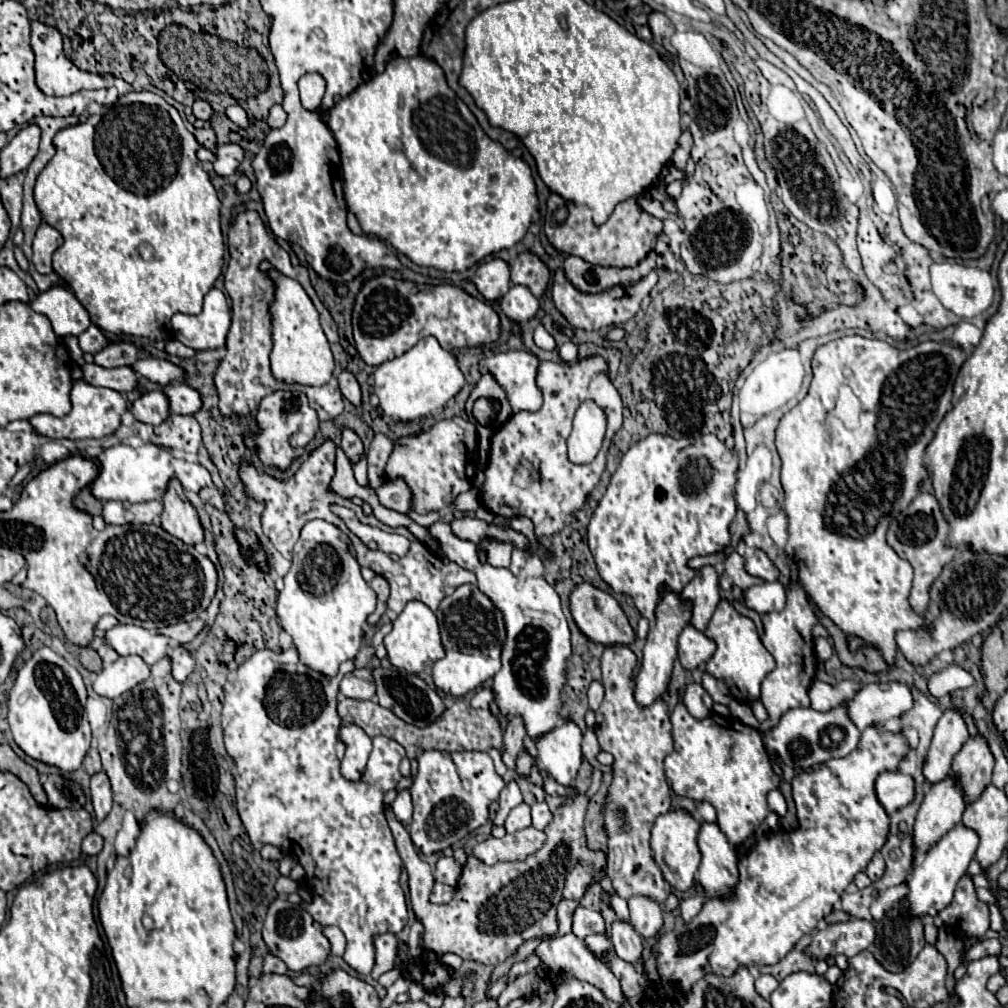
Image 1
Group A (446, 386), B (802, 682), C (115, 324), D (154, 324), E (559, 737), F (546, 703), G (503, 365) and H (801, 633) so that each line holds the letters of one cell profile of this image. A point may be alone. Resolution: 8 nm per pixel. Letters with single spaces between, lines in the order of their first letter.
A
B H
C D
E
F
G

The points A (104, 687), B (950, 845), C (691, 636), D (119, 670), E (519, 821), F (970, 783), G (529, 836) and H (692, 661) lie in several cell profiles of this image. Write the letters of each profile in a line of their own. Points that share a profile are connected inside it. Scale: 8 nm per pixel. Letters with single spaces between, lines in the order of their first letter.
A D
B
C H
E
F
G

